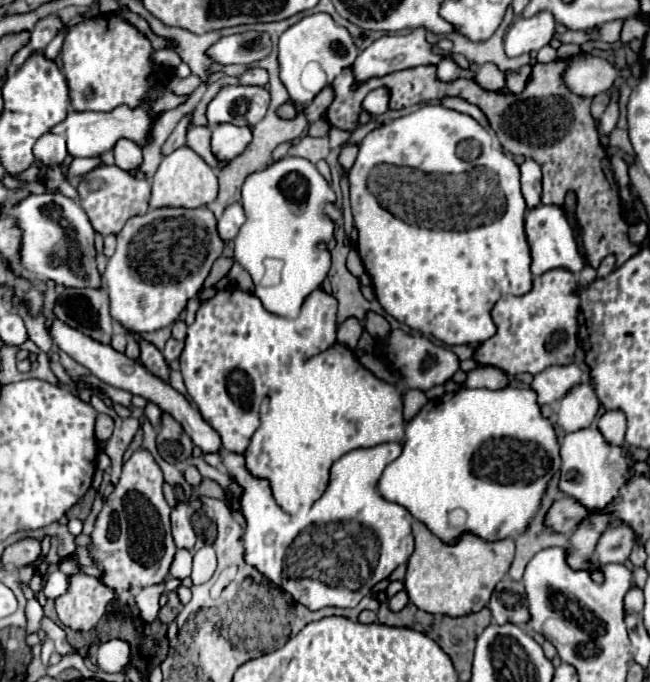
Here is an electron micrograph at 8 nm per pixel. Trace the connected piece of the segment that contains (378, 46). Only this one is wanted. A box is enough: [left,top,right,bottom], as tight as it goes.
[351,29,445,89]

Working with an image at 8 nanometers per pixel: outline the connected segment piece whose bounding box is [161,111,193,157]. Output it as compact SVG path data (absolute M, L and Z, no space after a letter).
M193 111L191 113L187 113L187 115L183 115L183 119L177 123L177 127L175 127L175 131L169 135L169 139L165 141L165 145L161 147L161 155L165 157L165 155L169 155L169 153L173 153L175 149L179 149L179 147L183 147L187 141L185 141L185 135L187 135L187 127L189 127L189 121L193 119Z

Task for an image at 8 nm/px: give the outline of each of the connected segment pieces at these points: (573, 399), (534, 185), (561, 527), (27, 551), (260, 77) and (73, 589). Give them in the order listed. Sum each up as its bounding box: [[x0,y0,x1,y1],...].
[[559,383,599,433],[521,159,541,209],[545,495,589,533],[1,539,41,569],[239,67,269,85],[55,571,113,631]]

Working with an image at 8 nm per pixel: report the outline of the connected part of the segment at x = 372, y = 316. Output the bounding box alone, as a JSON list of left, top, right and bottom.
[365,311,391,339]

